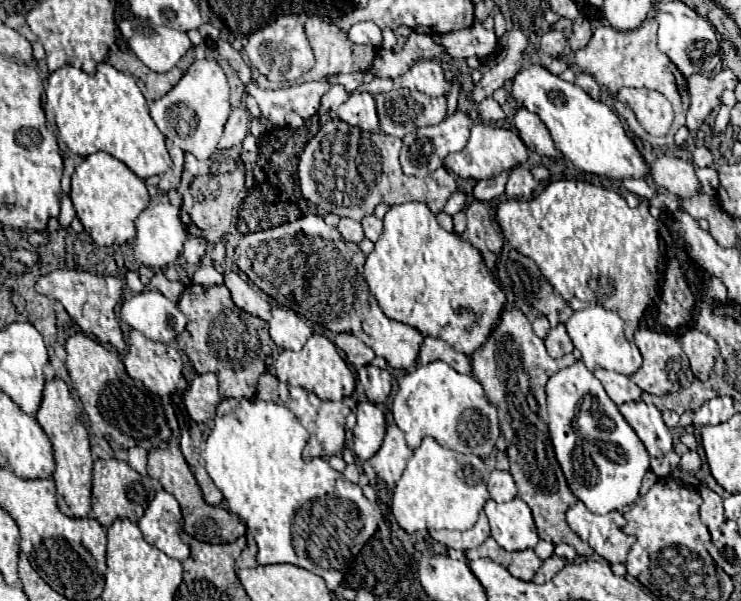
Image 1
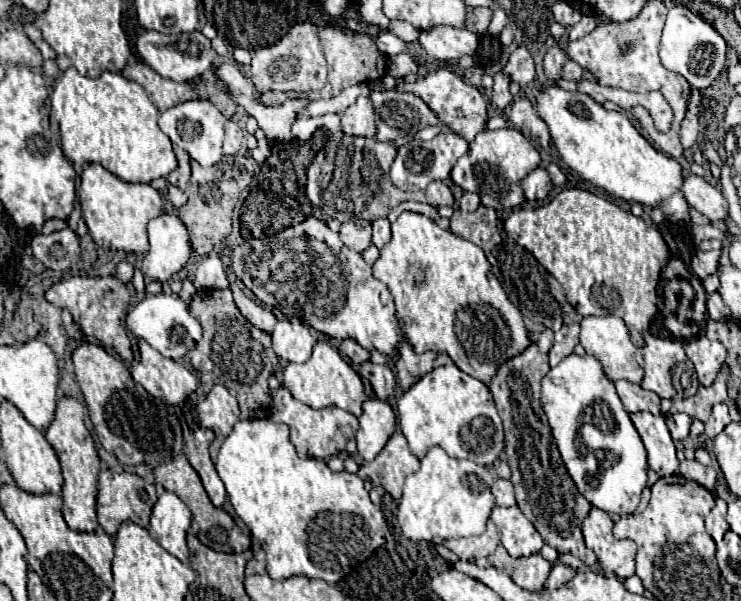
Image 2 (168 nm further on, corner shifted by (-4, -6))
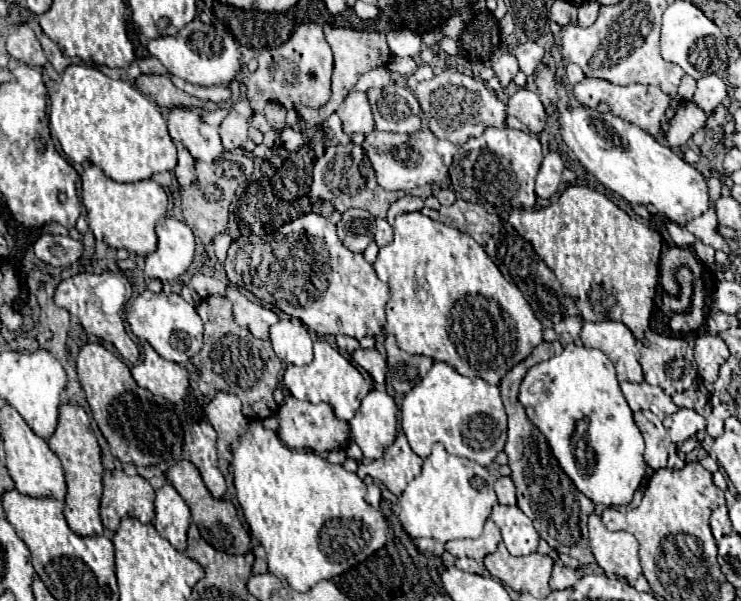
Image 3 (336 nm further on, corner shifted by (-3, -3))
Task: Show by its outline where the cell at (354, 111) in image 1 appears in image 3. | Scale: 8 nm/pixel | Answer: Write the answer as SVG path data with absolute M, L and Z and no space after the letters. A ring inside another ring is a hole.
M352 90L346 100L344 100L344 110L340 112L342 128L346 134L358 132L358 134L368 134L374 130L374 118L372 110L368 104L368 98L364 92Z

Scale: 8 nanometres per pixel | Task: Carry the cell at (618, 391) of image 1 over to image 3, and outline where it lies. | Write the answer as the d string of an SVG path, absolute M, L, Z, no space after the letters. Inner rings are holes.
M622 382L620 388L622 388L622 394L624 394L628 406L632 408L632 412L650 410L660 420L664 420L668 414L674 414L678 410L678 406L672 402L670 396L666 396L662 392L660 386L650 386L648 382L640 382L640 384Z

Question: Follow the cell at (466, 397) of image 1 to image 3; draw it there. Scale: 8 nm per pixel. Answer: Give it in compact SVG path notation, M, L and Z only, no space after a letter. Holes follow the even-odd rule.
M434 362L422 382L404 396L400 416L410 448L422 458L430 454L432 444L440 442L446 452L488 466L506 442L506 414L498 388L482 378L466 378L444 362Z

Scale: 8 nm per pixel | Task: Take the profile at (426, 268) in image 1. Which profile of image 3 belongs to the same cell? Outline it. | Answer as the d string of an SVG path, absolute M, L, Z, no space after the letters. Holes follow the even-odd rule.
M422 212L396 216L394 240L380 248L374 270L378 278L390 286L392 294L386 305L384 331L396 336L398 346L408 354L430 356L432 360L450 364L462 376L478 376L498 386L500 378L542 342L542 324L526 304L526 298L502 276L484 248L472 236L442 222L434 222Z

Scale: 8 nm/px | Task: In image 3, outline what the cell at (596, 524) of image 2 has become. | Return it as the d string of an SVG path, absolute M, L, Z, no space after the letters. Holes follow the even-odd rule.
M598 514L588 520L590 548L604 572L612 572L630 584L642 574L638 562L638 540L628 532L610 532Z

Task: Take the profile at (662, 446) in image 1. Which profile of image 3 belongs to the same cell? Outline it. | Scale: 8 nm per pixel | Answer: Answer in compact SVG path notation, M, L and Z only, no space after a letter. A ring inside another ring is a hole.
M634 412L634 420L646 440L646 452L644 452L646 464L654 470L666 468L668 450L672 442L666 428L662 426L662 420L658 420L652 412Z

